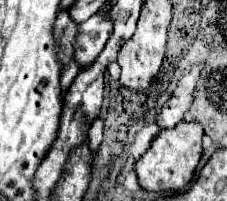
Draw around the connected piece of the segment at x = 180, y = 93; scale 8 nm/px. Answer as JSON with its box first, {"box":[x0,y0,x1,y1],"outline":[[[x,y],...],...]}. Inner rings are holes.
{"box":[155,64,203,128],"outline":[[[195,64],[179,82],[177,82],[177,88],[171,92],[171,98],[163,104],[163,108],[157,112],[157,118],[155,122],[161,126],[161,128],[173,128],[177,122],[183,120],[183,114],[189,110],[191,106],[191,98],[193,98],[193,92],[195,92],[195,86],[197,86],[197,80],[199,80],[199,74],[201,74],[203,66],[201,64]]]}

